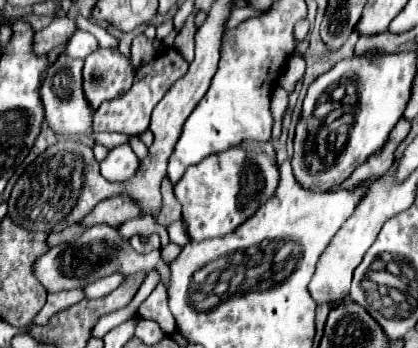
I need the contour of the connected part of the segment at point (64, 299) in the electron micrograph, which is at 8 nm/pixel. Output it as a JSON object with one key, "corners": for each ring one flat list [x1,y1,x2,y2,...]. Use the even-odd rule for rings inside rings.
{"corners":[[65,290,65,292,57,292,57,294,49,294,47,296,47,304,43,306,43,310,39,312,39,316,35,318,37,324,45,324,43,316,53,316,61,310,67,310,69,306,77,304,83,300,83,290]]}

